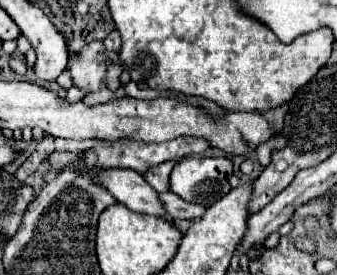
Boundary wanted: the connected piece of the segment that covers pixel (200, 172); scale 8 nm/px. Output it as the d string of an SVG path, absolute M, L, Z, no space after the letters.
M182 158L170 174L170 190L186 202L212 206L230 192L228 178L232 176L232 162L228 158Z

